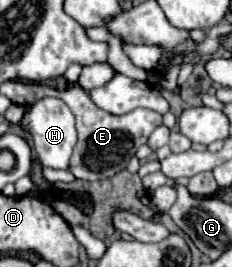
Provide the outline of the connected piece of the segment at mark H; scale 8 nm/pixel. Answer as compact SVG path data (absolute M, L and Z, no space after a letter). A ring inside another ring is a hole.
M43 97L35 105L27 107L27 115L23 117L23 123L31 131L33 147L37 151L37 159L43 167L51 169L69 169L69 157L77 143L77 131L75 131L75 117L67 105L55 97Z

